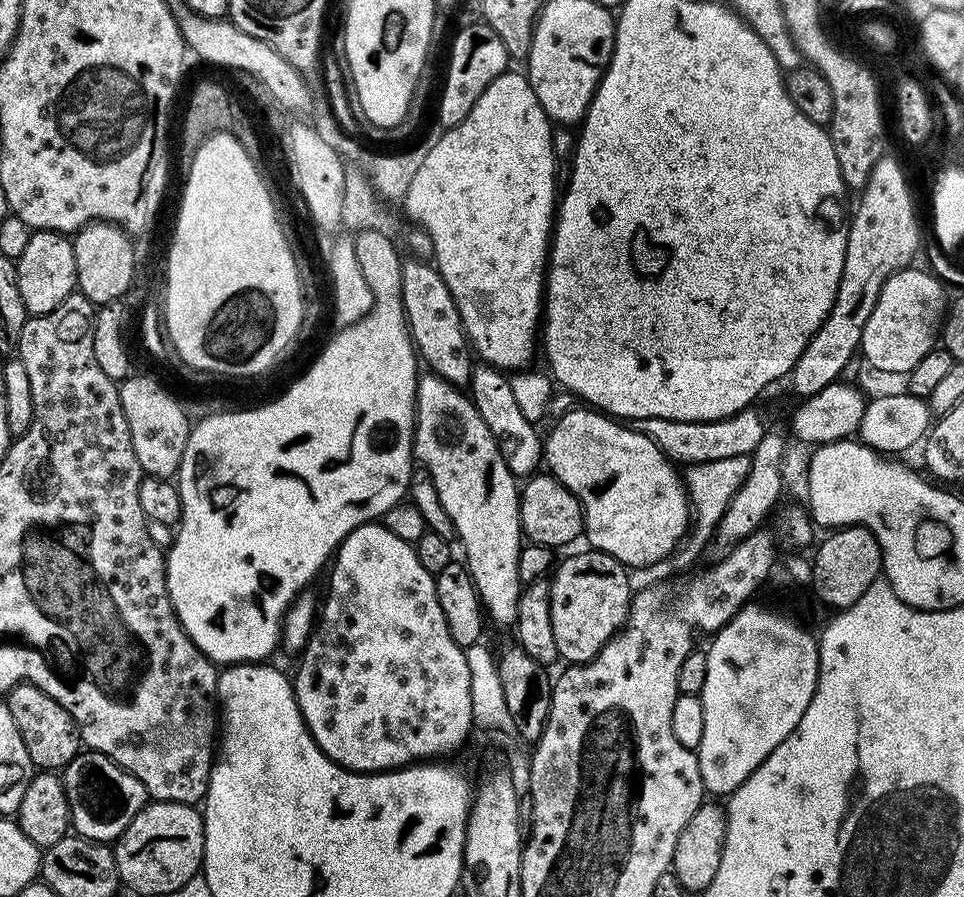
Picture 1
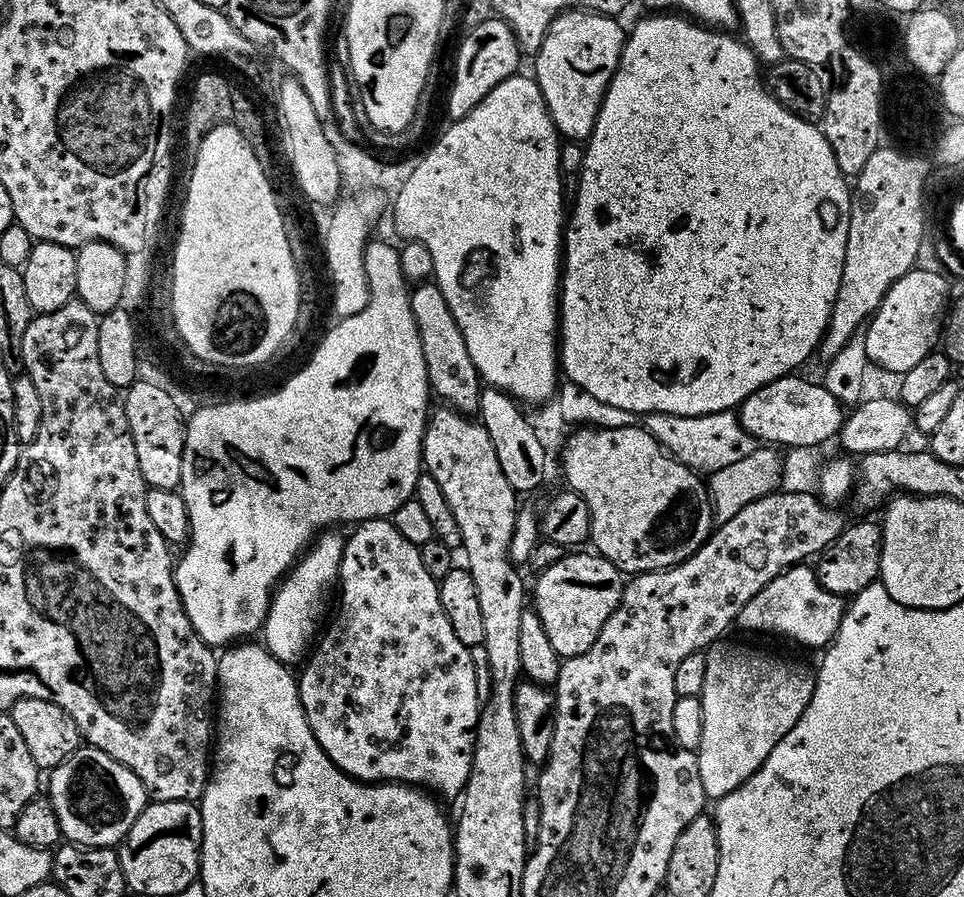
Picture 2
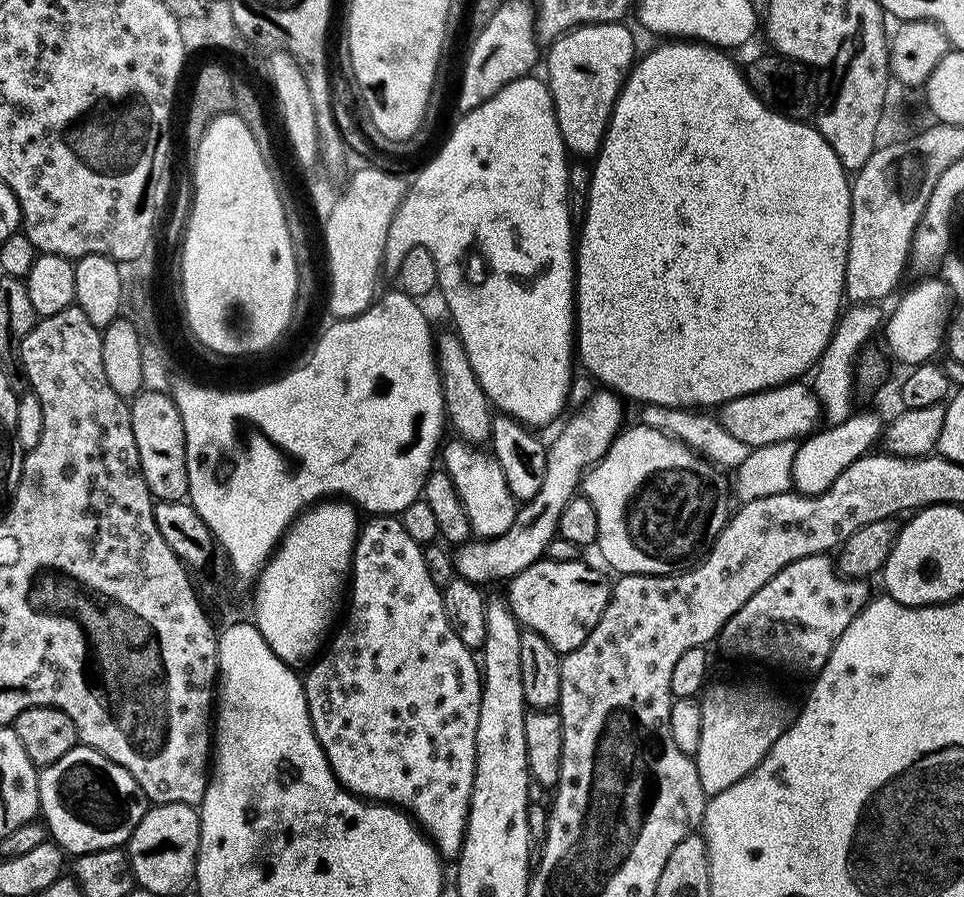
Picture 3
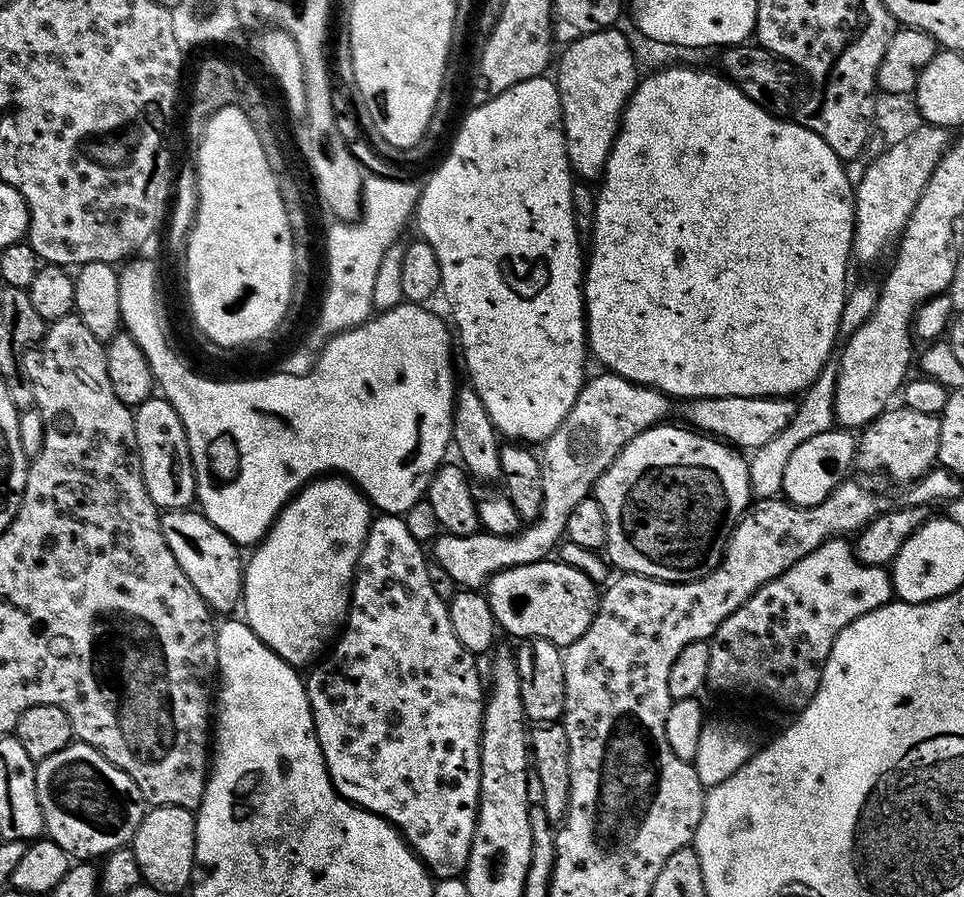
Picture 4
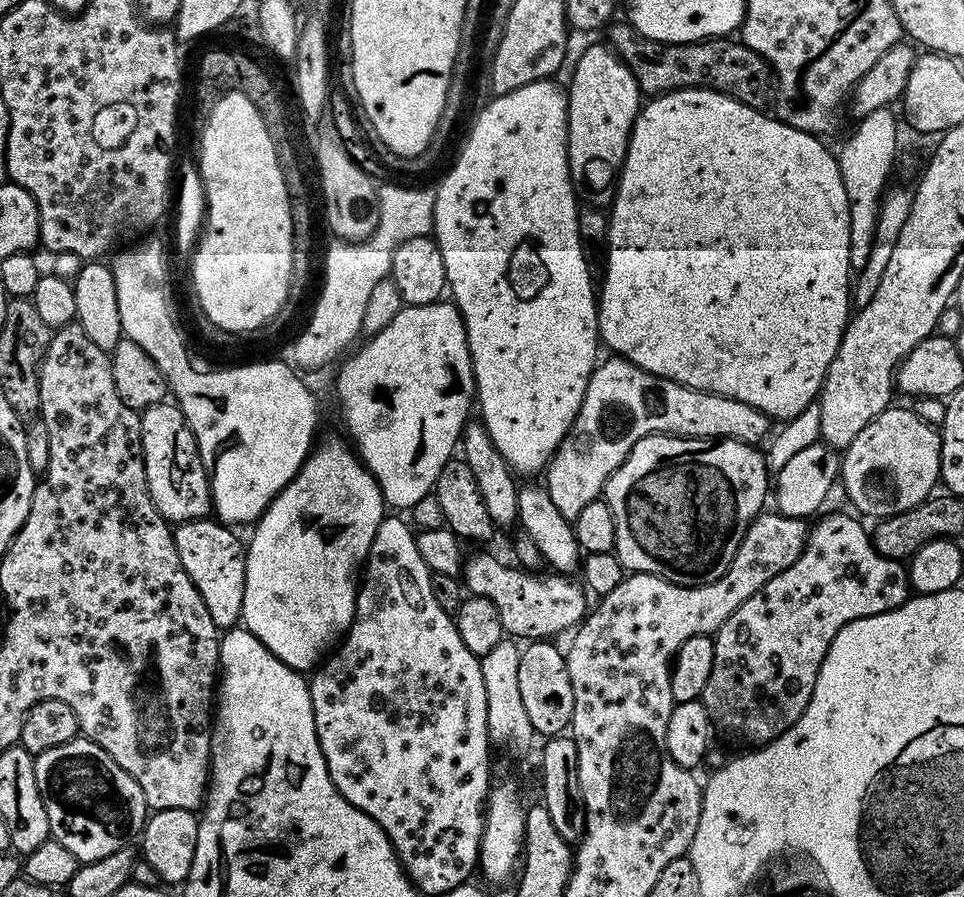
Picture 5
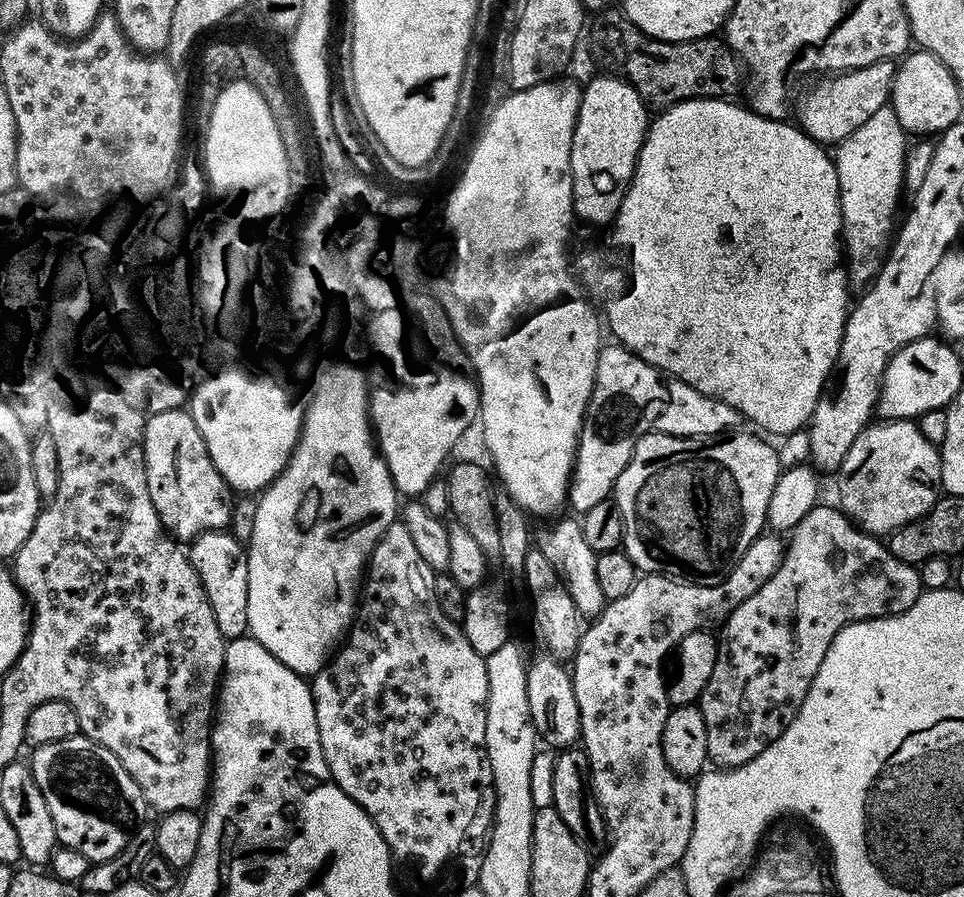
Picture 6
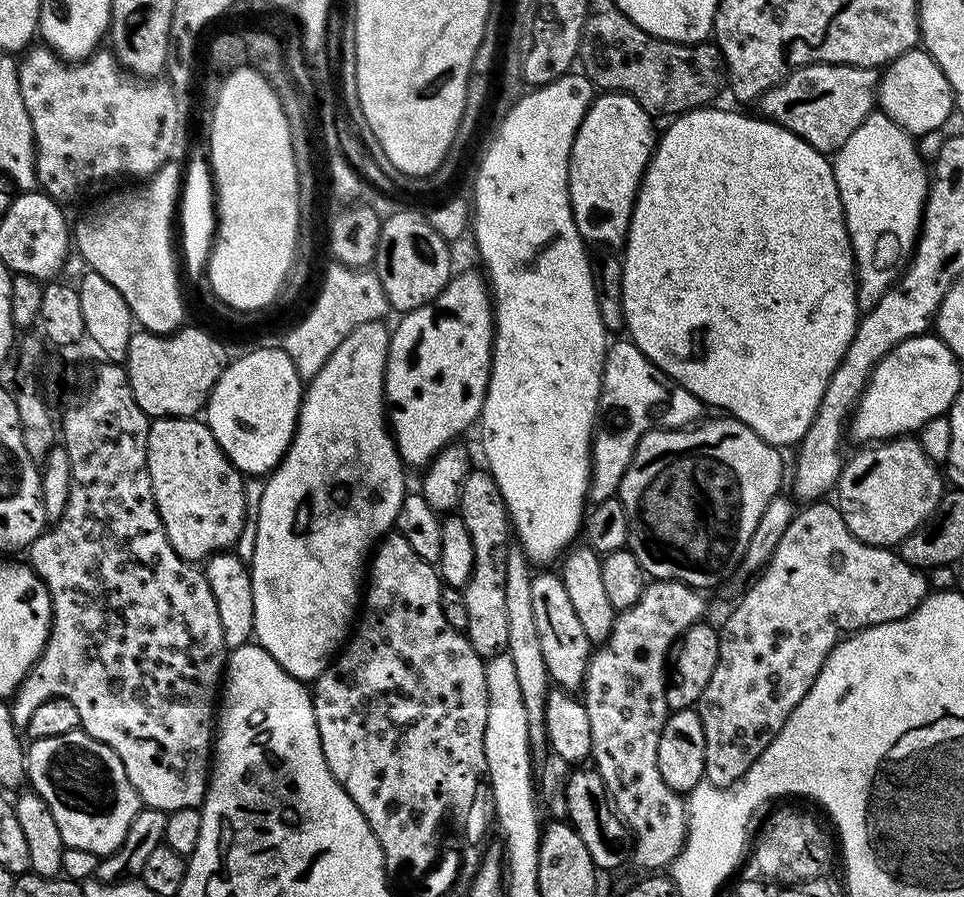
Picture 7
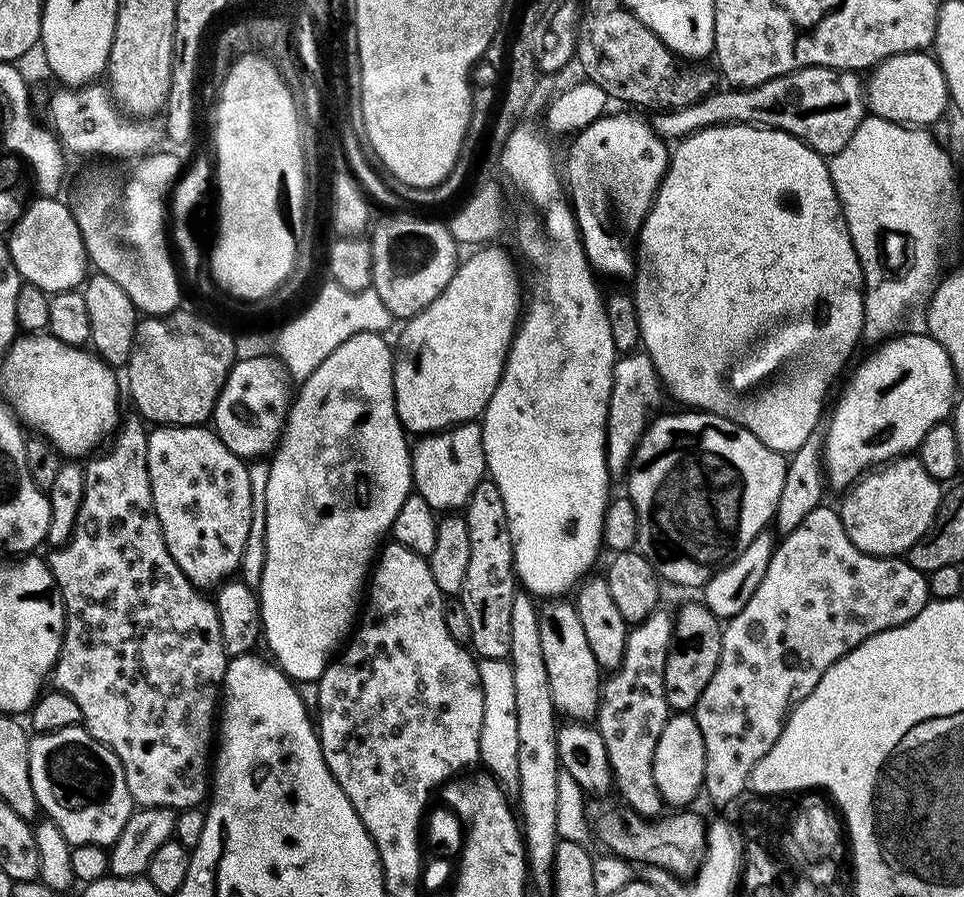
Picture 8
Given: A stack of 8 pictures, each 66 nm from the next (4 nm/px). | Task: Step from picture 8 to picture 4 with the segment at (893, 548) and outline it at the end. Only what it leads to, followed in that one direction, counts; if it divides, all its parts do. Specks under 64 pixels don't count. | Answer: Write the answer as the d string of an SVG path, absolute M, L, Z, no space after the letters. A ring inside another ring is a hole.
M892 406L864 425L856 445L855 467L864 472L881 472L903 486L922 478L937 463L940 418L903 406Z

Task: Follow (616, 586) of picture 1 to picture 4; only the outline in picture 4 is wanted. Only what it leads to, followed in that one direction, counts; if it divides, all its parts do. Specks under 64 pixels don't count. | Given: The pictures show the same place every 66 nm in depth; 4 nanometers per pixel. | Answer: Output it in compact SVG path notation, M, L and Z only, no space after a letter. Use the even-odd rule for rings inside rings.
M545 558L538 562L503 568L501 572L495 572L487 580L486 595L501 633L509 632L510 635L520 640L546 638L546 642L563 650L578 638L582 638L582 634L586 634L586 626L590 626L596 613L598 585L582 570L561 564L556 558Z

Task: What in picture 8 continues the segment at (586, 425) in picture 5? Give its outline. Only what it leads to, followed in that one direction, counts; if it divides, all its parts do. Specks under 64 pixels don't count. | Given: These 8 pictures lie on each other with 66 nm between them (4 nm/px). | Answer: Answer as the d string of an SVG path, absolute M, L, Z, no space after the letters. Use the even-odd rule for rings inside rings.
M643 350L623 353L617 359L614 366L614 378L612 379L612 389L608 399L608 474L609 477L623 477L630 467L632 453L636 451L636 446L640 442L650 423L650 417L657 411L656 407L660 404L660 392L662 396L662 385L660 376L656 373L656 367L653 366L652 360L648 353Z

